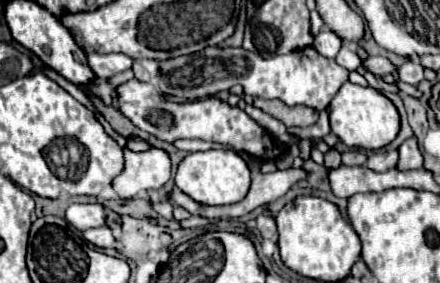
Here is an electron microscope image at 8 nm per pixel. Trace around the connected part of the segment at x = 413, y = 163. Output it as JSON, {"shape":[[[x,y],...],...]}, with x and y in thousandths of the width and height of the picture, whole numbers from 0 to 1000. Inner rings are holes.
{"shape":[[[945,481],[927,488],[909,523],[909,572],[905,572],[905,594],[914,601],[945,601],[945,594],[959,594],[964,587],[964,558],[959,558],[959,530],[950,516],[950,495]]]}

